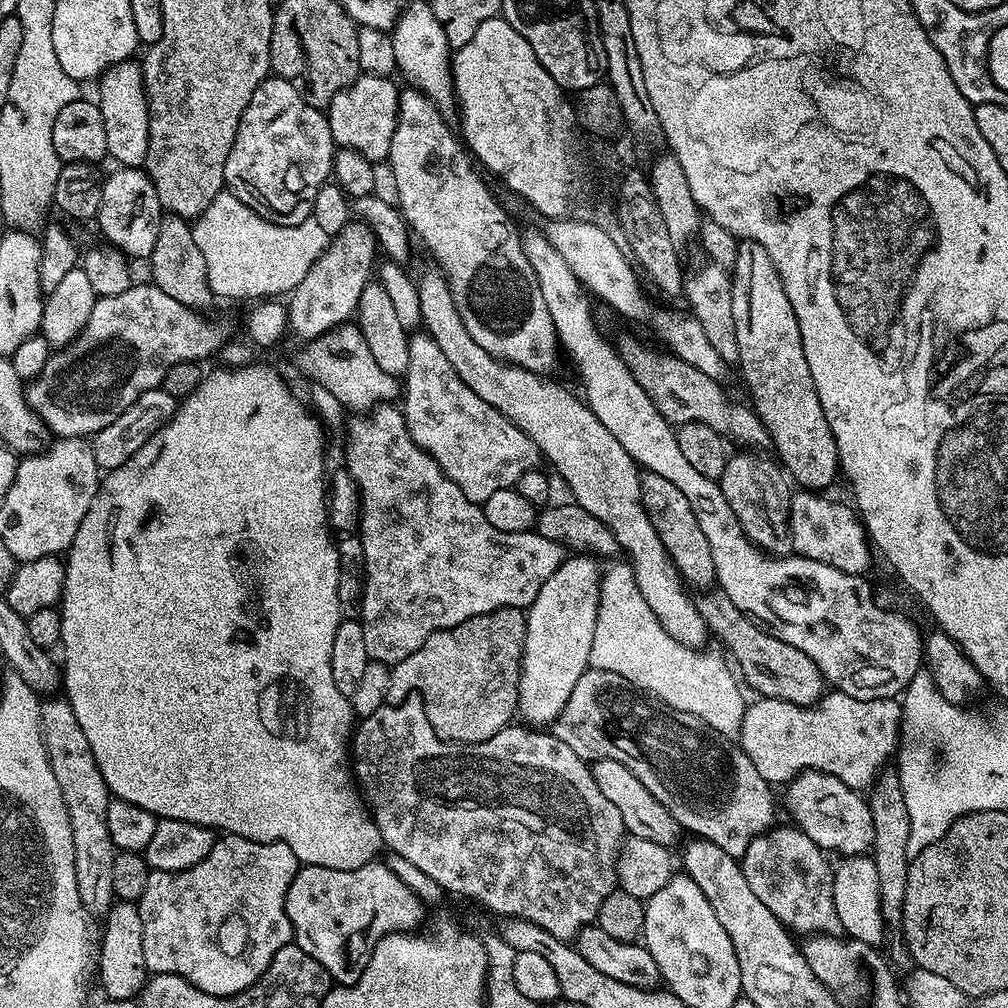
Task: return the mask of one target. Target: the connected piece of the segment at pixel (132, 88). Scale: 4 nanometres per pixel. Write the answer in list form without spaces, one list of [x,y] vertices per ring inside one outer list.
[[[124,61],[111,66],[99,79],[100,96],[98,103],[100,113],[103,115],[103,125],[106,126],[106,144],[108,156],[116,160],[119,167],[139,168],[143,167],[146,158],[146,150],[149,148],[149,110],[148,99],[144,90],[144,74],[139,63]]]

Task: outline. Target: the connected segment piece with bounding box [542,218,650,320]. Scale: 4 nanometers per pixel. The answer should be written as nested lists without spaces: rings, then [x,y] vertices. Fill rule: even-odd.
[[[549,220],[543,221],[542,231],[559,254],[563,261],[570,266],[574,277],[580,280],[584,288],[597,300],[605,300],[614,311],[625,316],[628,320],[644,320],[647,318],[650,308],[648,300],[640,290],[640,282],[634,264],[626,255],[625,249],[616,245],[616,240],[600,228],[599,223],[587,220]],[[633,268],[633,270],[632,270]],[[596,296],[597,298],[596,298]]]

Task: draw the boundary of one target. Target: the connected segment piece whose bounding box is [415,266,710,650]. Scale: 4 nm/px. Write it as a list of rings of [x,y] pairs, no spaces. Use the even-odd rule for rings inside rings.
[[[431,266],[425,270],[415,281],[418,292],[418,299],[422,306],[422,328],[427,332],[434,342],[438,342],[438,350],[446,354],[446,359],[450,361],[450,366],[454,366],[454,374],[482,398],[482,402],[490,402],[494,410],[498,410],[518,430],[522,430],[534,442],[536,451],[540,453],[545,461],[556,467],[556,472],[568,483],[568,488],[572,491],[571,499],[582,510],[588,514],[594,514],[610,531],[618,538],[623,555],[627,563],[631,564],[634,570],[634,582],[638,582],[638,590],[642,590],[642,598],[646,598],[646,604],[658,618],[658,622],[678,643],[684,644],[687,648],[703,649],[707,640],[710,640],[710,633],[702,614],[696,609],[696,600],[688,597],[684,591],[686,586],[681,579],[680,572],[673,566],[671,558],[668,556],[666,546],[662,546],[662,538],[658,538],[658,530],[654,530],[654,522],[644,509],[642,502],[642,490],[640,489],[641,469],[636,461],[626,454],[622,442],[598,422],[598,418],[588,409],[587,403],[579,395],[567,392],[560,384],[547,378],[538,372],[531,372],[525,368],[519,368],[516,364],[506,364],[504,361],[486,354],[470,334],[466,334],[466,325],[462,323],[462,314],[458,314],[458,306],[454,306],[454,298],[450,294],[448,277],[441,272],[439,267]]]

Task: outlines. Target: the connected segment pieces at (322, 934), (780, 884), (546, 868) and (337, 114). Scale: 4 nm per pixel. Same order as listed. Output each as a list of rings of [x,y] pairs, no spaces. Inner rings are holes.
[[[373,862],[366,866],[358,866],[358,870],[330,870],[329,868],[319,868],[313,864],[305,864],[296,873],[296,877],[290,882],[290,890],[286,894],[286,914],[292,923],[292,935],[297,948],[300,948],[306,954],[310,954],[310,958],[318,961],[328,972],[329,977],[337,985],[343,986],[346,984],[357,984],[360,980],[360,975],[364,972],[364,967],[368,965],[368,959],[371,958],[372,952],[376,948],[382,937],[393,934],[403,934],[416,929],[419,929],[419,924],[424,920],[424,904],[416,897],[416,892],[395,872],[392,868],[387,868],[381,862]]]
[[[773,827],[750,841],[742,859],[746,882],[750,882],[750,890],[754,890],[754,895],[766,905],[766,910],[770,910],[770,914],[793,933],[839,936],[842,931],[832,905],[833,877],[812,872],[812,868],[826,867],[829,857],[799,828],[787,827]]]
[[[409,698],[401,704],[387,703],[355,725],[350,741],[350,764],[387,851],[389,848],[390,851],[397,852],[406,863],[413,864],[422,875],[429,876],[438,887],[445,888],[448,892],[457,892],[460,896],[469,896],[470,899],[485,904],[490,911],[497,912],[500,918],[528,920],[534,926],[542,926],[542,930],[546,930],[554,938],[572,942],[579,937],[581,930],[596,924],[596,915],[602,902],[606,902],[611,892],[617,891],[617,859],[626,837],[622,814],[618,814],[618,809],[602,795],[602,790],[598,790],[598,782],[594,782],[589,761],[574,754],[574,750],[570,750],[566,742],[562,742],[548,730],[516,727],[504,728],[486,742],[452,744],[434,734],[424,713],[424,705],[419,699]]]
[[[361,74],[352,84],[334,94],[326,104],[333,145],[356,151],[371,162],[387,161],[401,94],[394,80],[387,76]]]

